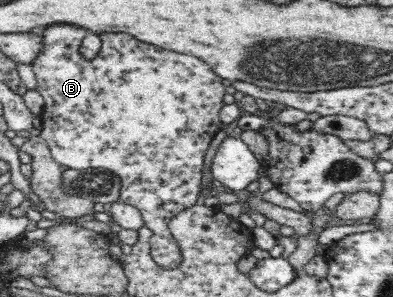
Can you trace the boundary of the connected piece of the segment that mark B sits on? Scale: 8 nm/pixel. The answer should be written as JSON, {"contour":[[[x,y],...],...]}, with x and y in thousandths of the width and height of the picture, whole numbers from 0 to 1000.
{"contour":[[[173,81],[117,88],[112,108],[107,108],[102,175],[97,175],[97,189],[87,195],[87,209],[79,215],[87,256],[92,259],[92,303],[107,320],[115,343],[104,384],[107,434],[99,438],[99,455],[117,471],[117,485],[145,552],[186,572],[265,566],[305,596],[313,620],[308,677],[346,697],[361,717],[369,761],[387,778],[387,795],[382,795],[382,865],[415,906],[425,912],[443,909],[458,896],[466,879],[466,862],[461,859],[450,808],[438,795],[430,771],[422,771],[422,754],[427,754],[427,741],[438,734],[438,724],[458,707],[468,707],[473,694],[489,694],[504,680],[504,646],[509,646],[517,596],[519,525],[524,525],[524,505],[529,505],[545,451],[567,421],[555,387],[560,364],[567,357],[565,330],[570,330],[573,293],[565,283],[567,263],[555,263],[534,236],[529,215],[519,215],[514,202],[504,202],[494,189],[458,195],[463,182],[448,182],[448,175],[422,175],[422,168],[417,175],[402,175],[402,168],[392,168],[392,155],[382,155],[372,141],[356,141],[341,121],[316,114],[316,108],[305,108],[305,114],[300,108],[249,114],[257,138],[254,168],[249,168],[249,182],[239,182],[239,195],[219,195],[204,172],[204,152],[209,148],[209,135],[219,128],[219,114],[224,114],[219,94],[183,88],[183,81],[178,88]]]}

